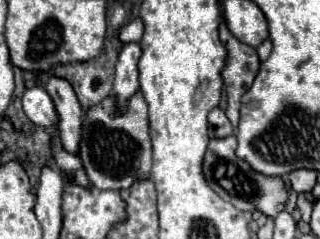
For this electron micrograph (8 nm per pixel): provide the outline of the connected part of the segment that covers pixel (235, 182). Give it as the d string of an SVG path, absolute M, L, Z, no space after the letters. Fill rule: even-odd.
M211 138L205 158L203 158L203 176L207 184L215 190L217 196L221 196L225 202L233 204L241 212L255 212L261 210L265 216L277 216L281 210L285 210L285 200L289 196L289 188L281 178L269 178L269 176L257 176L251 166L235 156L237 138Z

